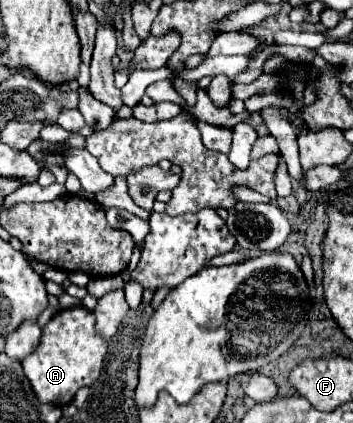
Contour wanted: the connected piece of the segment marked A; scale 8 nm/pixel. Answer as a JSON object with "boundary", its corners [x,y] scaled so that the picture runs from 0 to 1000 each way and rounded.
{"boundary":[[[235,721],[167,735],[127,773],[110,820],[65,849],[65,877],[116,953],[156,953],[184,962],[207,948],[229,915],[258,915],[286,872],[303,835],[303,801],[269,783],[269,745]]]}

